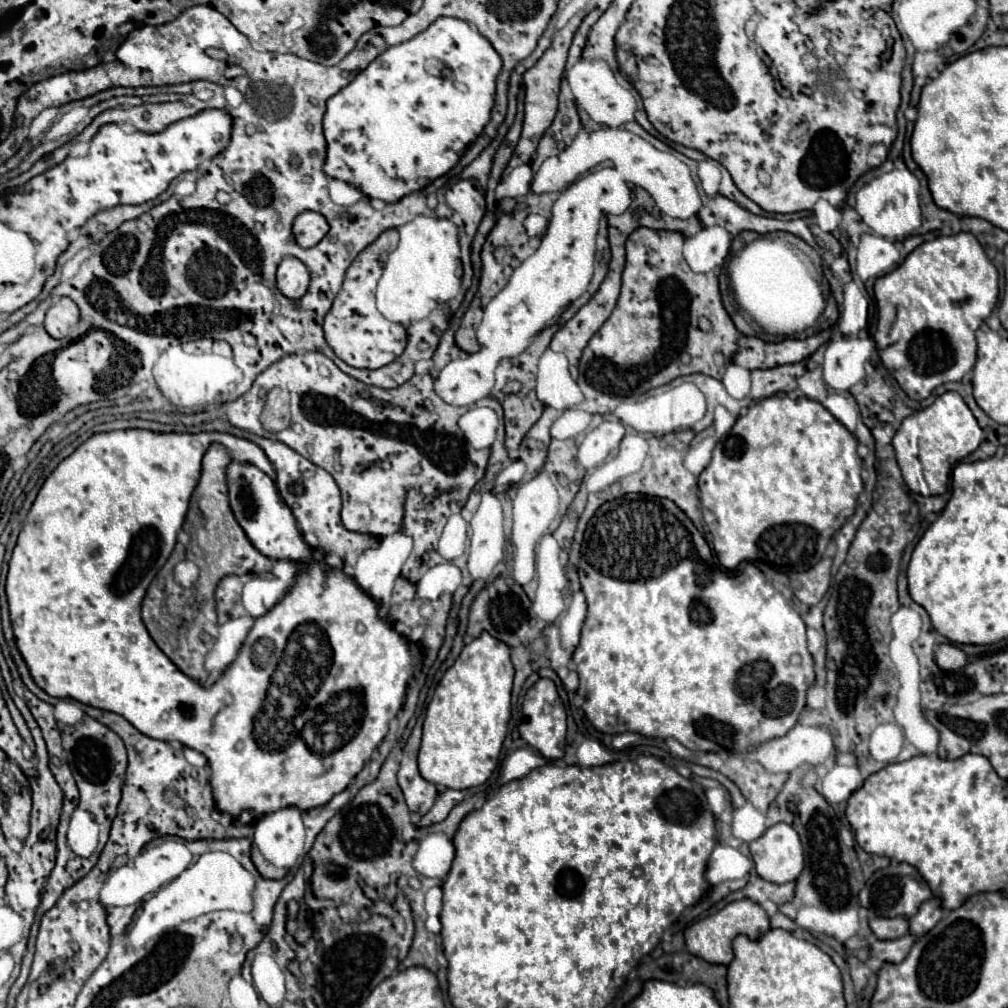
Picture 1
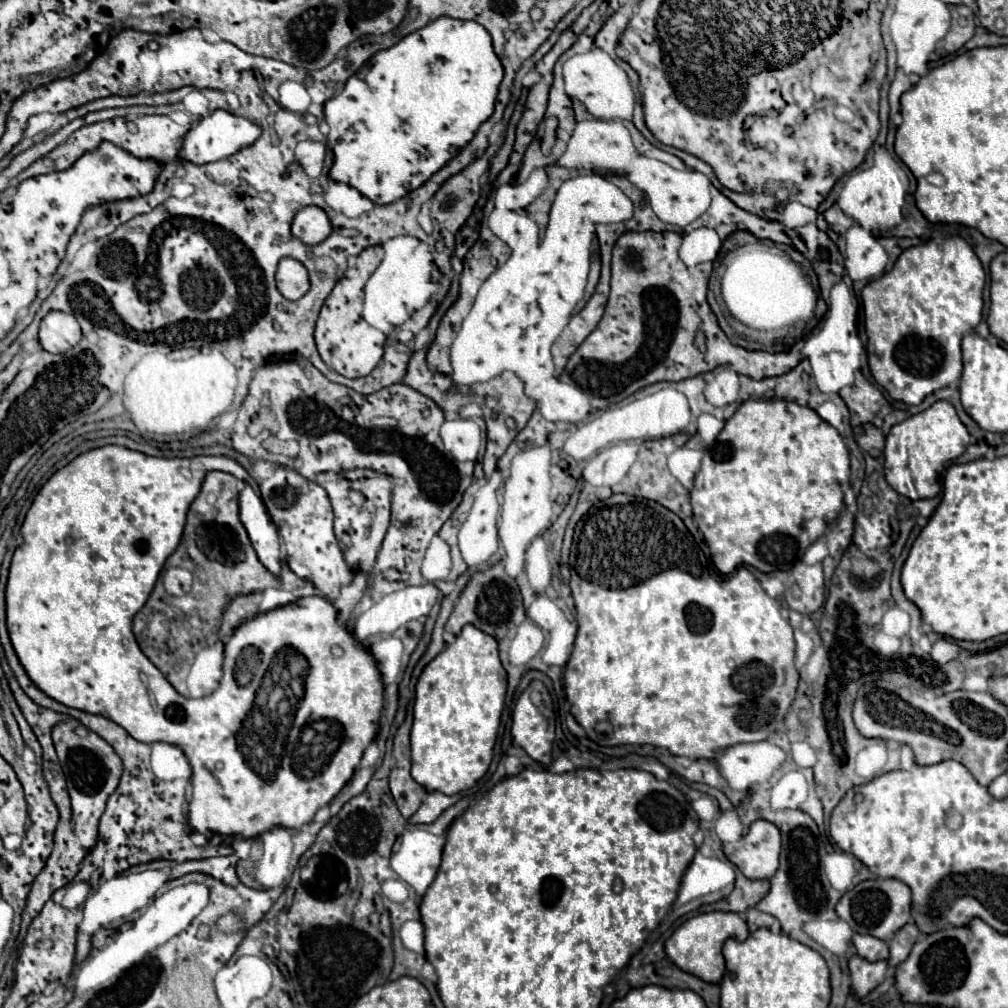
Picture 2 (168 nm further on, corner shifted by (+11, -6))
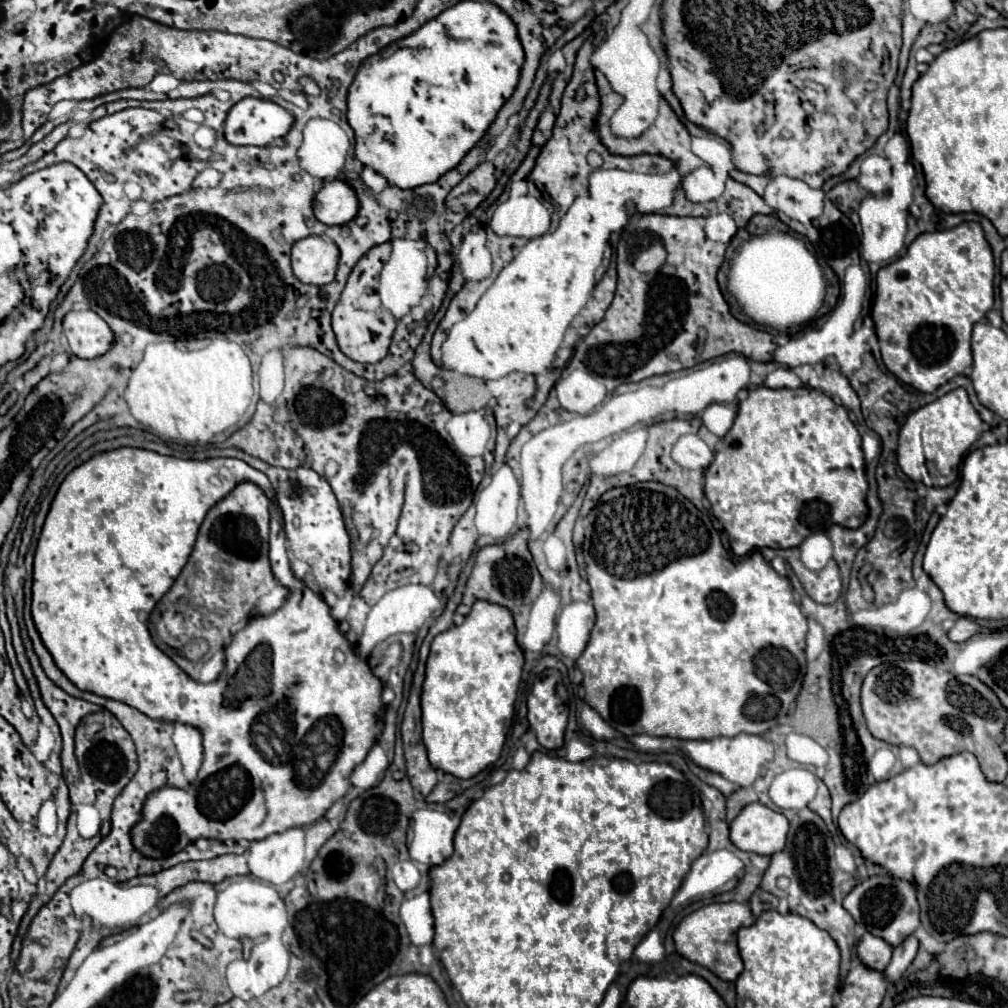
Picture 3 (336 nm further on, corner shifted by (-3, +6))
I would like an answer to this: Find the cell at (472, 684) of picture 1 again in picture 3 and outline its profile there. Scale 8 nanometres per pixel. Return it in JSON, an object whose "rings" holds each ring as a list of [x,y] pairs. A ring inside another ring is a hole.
{"rings":[[[478,599],[460,627],[434,637],[422,685],[424,745],[434,769],[470,779],[500,757],[524,667],[510,611]]]}

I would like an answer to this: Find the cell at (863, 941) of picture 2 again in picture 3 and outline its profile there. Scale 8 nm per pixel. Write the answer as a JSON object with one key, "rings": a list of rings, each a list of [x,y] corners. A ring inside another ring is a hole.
{"rings":[[[870,933],[862,935],[856,951],[860,961],[874,971],[884,971],[886,963],[890,963],[890,957],[892,957],[892,947],[884,939],[878,939]]]}

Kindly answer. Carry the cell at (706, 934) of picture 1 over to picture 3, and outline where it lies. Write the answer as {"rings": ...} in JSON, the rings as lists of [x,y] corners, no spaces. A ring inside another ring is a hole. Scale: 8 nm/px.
{"rings":[[[710,903],[700,907],[698,911],[686,915],[680,925],[674,931],[674,945],[676,951],[686,957],[688,961],[694,961],[706,969],[710,969],[716,977],[724,981],[736,981],[738,975],[742,973],[742,959],[738,955],[736,943],[736,931],[744,925],[752,925],[754,915],[748,907],[748,903]]]}

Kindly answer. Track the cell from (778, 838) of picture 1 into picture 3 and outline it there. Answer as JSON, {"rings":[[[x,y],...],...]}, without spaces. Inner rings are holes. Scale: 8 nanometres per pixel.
{"rings":[[[760,803],[746,805],[730,823],[730,841],[742,849],[758,855],[772,855],[786,845],[788,819]]]}

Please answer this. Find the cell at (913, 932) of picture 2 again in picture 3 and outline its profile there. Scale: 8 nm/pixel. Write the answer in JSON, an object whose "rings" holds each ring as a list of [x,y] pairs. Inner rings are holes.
{"rings":[[[912,935],[908,937],[902,945],[894,947],[894,953],[892,953],[892,959],[888,963],[888,967],[884,969],[884,977],[888,983],[894,983],[902,977],[902,973],[908,969],[908,965],[912,963],[912,959],[916,957],[918,953],[918,939]]]}

